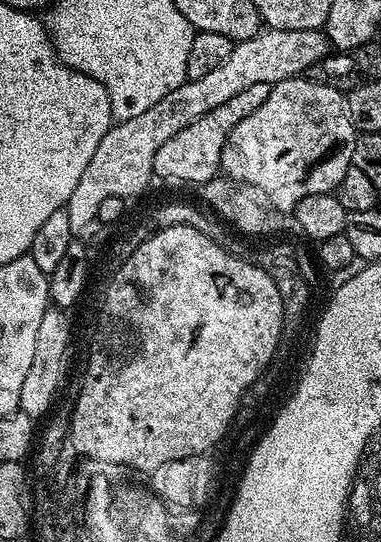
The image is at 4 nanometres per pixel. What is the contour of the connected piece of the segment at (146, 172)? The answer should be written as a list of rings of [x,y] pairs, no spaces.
[[[263,29],[258,35],[249,37],[245,41],[235,43],[232,46],[229,57],[217,65],[217,69],[205,73],[205,77],[188,79],[173,93],[165,93],[153,109],[145,109],[145,113],[140,113],[137,117],[129,117],[129,121],[118,121],[101,137],[101,141],[94,151],[93,157],[89,157],[89,165],[85,165],[85,173],[81,173],[81,181],[77,181],[77,189],[73,189],[73,197],[69,197],[66,211],[69,213],[69,225],[72,232],[79,233],[86,229],[90,223],[94,224],[97,220],[97,209],[105,197],[121,197],[125,201],[130,200],[130,195],[139,195],[150,183],[153,183],[155,170],[153,169],[153,157],[157,157],[157,149],[173,137],[173,133],[181,133],[185,125],[197,121],[197,117],[209,113],[209,109],[217,109],[229,97],[241,93],[241,89],[246,89],[249,85],[261,85],[262,83],[276,84],[286,79],[294,79],[310,72],[314,63],[319,63],[322,59],[328,58],[329,44],[326,34],[322,30],[310,31],[309,29]]]

